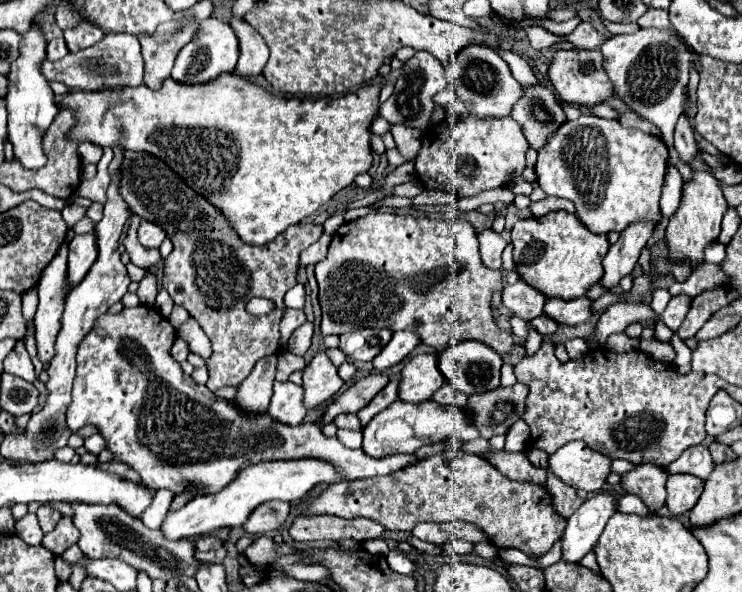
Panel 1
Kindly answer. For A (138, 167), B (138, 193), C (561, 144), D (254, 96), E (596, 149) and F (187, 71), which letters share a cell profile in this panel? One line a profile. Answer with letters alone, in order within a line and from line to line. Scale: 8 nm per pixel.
A B
C E
D
F

